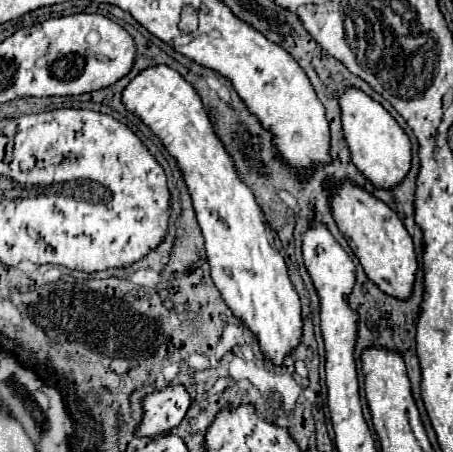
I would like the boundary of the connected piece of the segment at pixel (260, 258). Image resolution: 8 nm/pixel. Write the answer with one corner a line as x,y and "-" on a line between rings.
159,64
141,70
121,92
121,102
151,128
167,152
177,160
193,198
195,214
205,238
211,278
221,292
221,298
233,316
255,334
265,360
281,366
285,356
301,344
301,302
287,276
283,246
275,230
265,224
253,192
241,182
231,156
215,136
199,94
181,74

